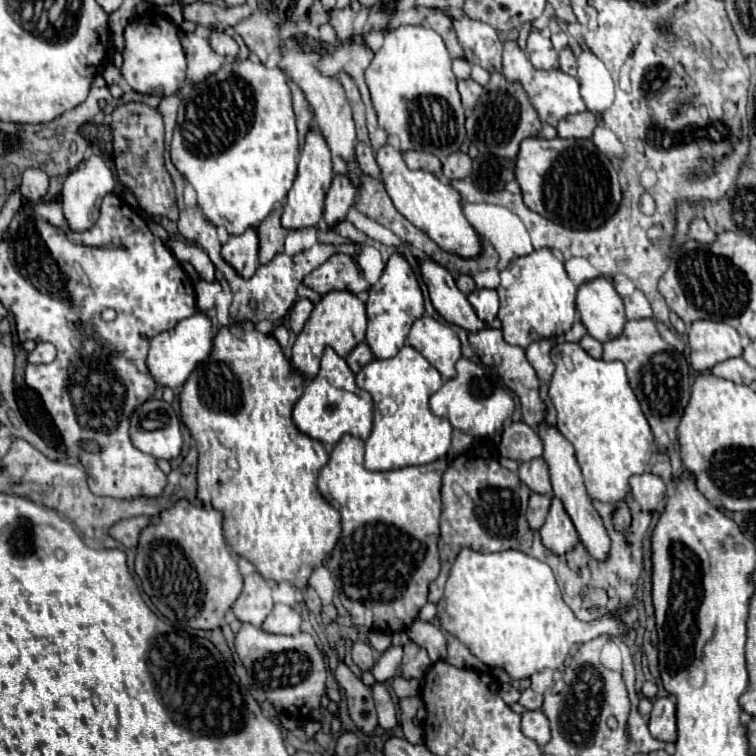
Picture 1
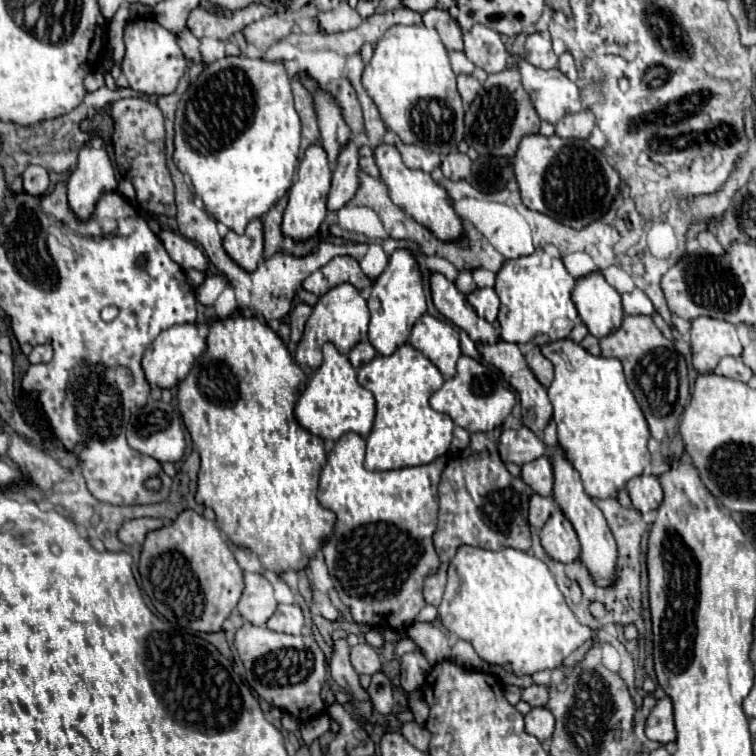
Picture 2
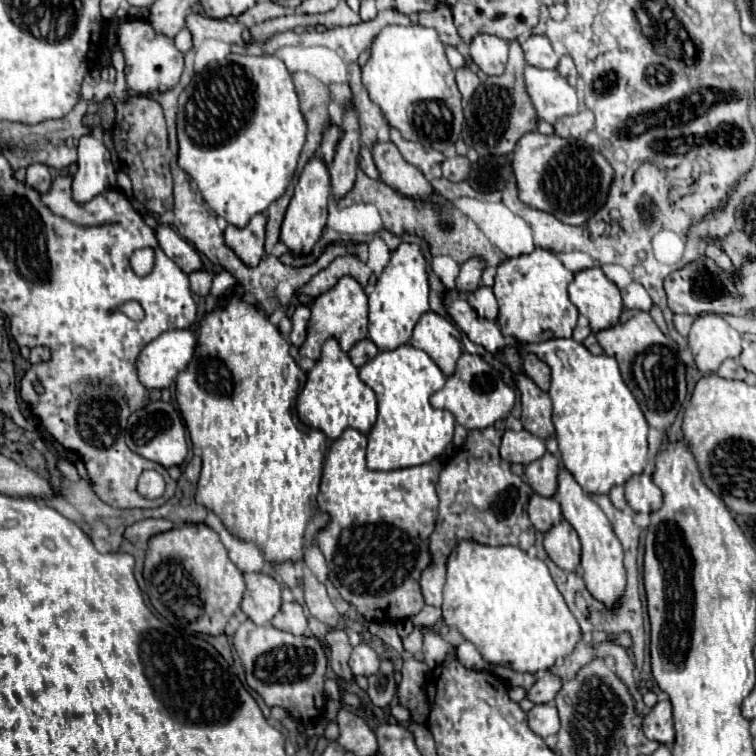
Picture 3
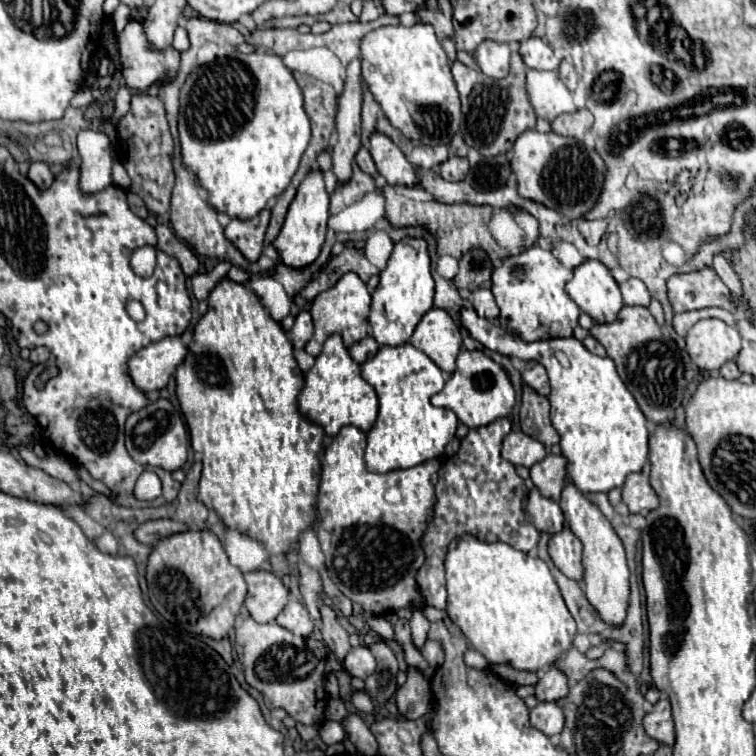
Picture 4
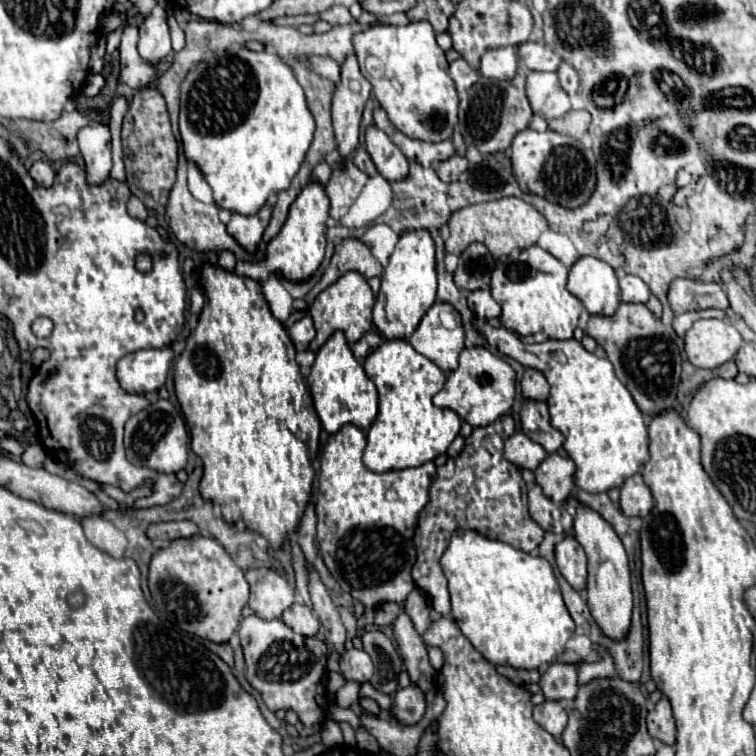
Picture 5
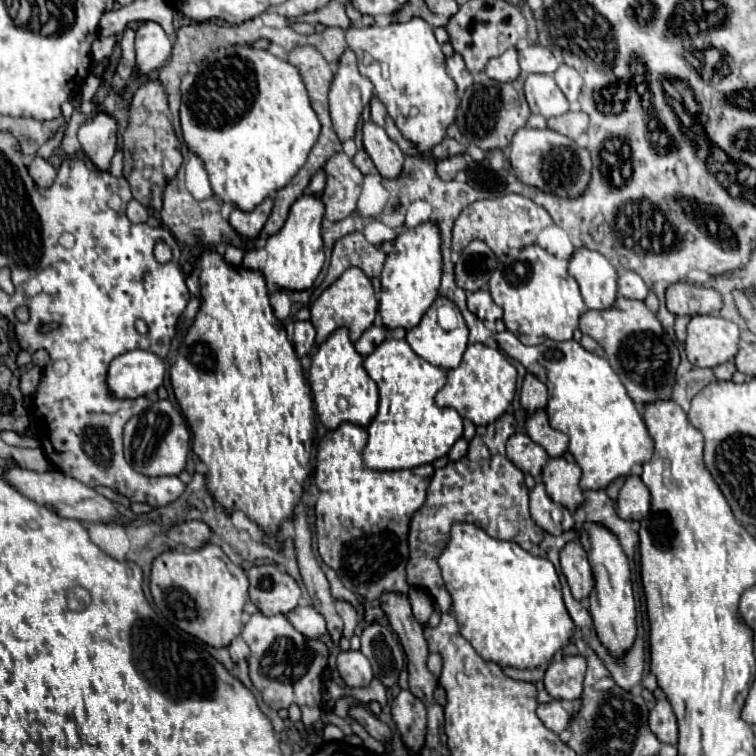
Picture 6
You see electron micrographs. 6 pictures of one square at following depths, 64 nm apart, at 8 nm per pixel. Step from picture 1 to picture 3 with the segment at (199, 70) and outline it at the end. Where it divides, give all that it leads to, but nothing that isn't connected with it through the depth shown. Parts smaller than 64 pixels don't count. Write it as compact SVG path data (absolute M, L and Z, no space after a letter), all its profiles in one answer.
M182 28L180 32L178 32L178 36L174 38L174 44L176 44L176 48L184 54L184 52L188 52L190 48L192 48L192 36L190 36L190 32L186 30L186 28Z

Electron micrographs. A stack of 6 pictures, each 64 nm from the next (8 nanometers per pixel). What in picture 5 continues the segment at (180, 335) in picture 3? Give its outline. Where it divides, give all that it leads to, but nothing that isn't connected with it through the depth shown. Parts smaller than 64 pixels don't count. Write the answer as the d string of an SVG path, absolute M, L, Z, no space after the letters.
M172 348L136 350L118 360L116 378L128 394L154 392L160 386L164 386L172 358L174 358Z

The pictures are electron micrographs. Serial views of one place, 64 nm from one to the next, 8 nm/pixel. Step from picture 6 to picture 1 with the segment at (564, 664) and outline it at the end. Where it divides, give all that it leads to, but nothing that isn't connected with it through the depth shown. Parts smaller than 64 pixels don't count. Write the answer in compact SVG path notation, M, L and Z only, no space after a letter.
M532 688L524 690L522 696L520 696L520 704L526 706L528 710L538 710L538 708L542 708L542 700L544 700L544 696L538 694L538 692L534 692Z

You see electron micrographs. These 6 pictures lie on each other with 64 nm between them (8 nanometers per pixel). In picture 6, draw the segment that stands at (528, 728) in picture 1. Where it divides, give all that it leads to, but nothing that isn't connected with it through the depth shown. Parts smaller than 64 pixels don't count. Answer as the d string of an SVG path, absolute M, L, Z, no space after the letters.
M552 700L548 704L540 704L536 714L544 722L544 726L550 728L556 734L560 734L570 724L570 714L564 710L560 700Z

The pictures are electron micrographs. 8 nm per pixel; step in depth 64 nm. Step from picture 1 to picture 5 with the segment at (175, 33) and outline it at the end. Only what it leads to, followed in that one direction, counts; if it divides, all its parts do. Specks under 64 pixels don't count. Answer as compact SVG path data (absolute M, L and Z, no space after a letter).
M126 26L120 42L120 80L126 82L130 88L144 88L154 80L156 68L146 64L138 56L136 42L138 42L138 28Z

